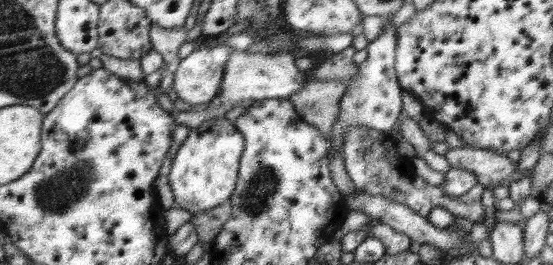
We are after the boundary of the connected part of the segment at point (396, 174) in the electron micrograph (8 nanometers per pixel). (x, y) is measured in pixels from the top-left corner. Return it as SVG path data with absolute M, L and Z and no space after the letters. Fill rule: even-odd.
M351 125L342 135L341 149L347 175L359 191L381 194L415 210L425 218L428 218L431 210L437 206L444 207L457 217L469 218L471 222L481 221L486 213L485 206L482 204L482 192L485 189L482 185L473 186L469 192L465 192L458 198L448 198L439 185L428 184L417 176L410 165L410 160L399 156L396 142L377 129L363 125Z

